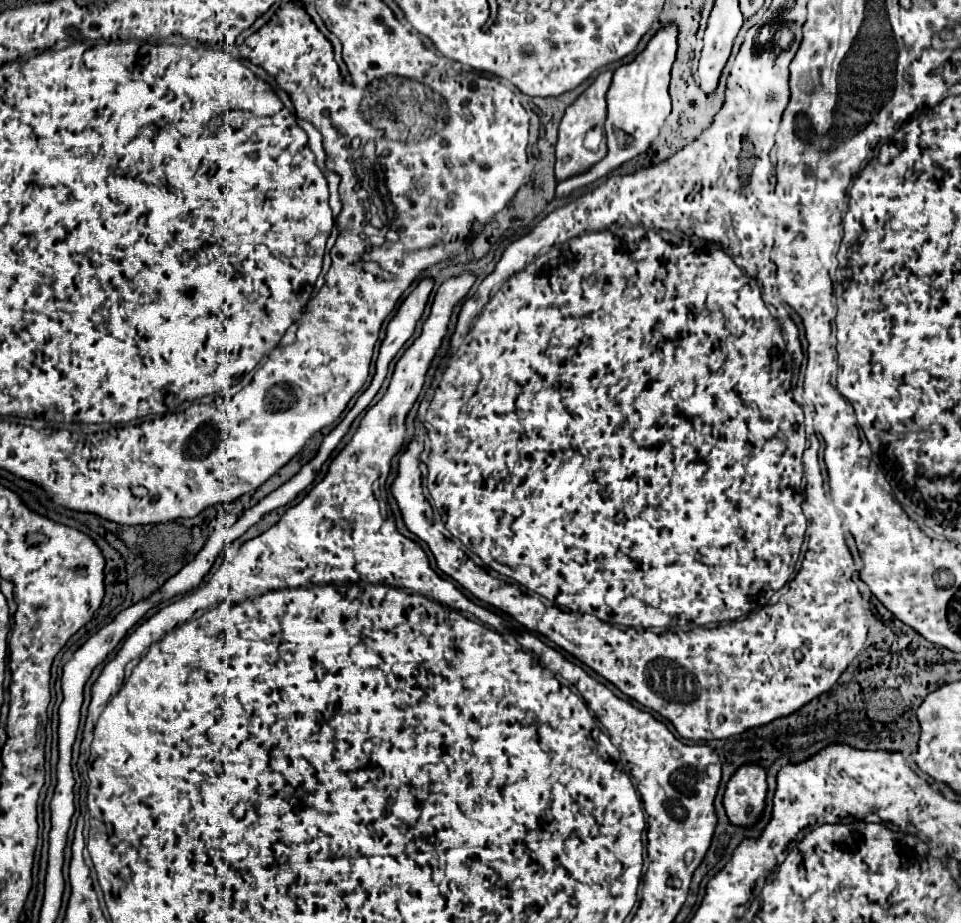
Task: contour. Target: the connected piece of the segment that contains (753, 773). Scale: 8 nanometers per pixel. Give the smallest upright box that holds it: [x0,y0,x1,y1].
[723,762,767,826]

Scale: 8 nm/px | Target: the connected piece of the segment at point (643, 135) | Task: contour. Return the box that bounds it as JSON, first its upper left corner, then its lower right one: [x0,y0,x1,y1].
[555,24,677,198]

